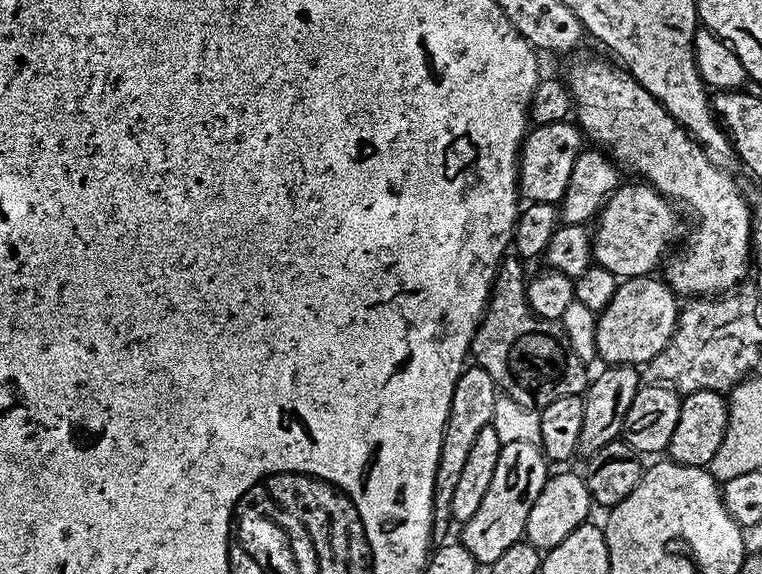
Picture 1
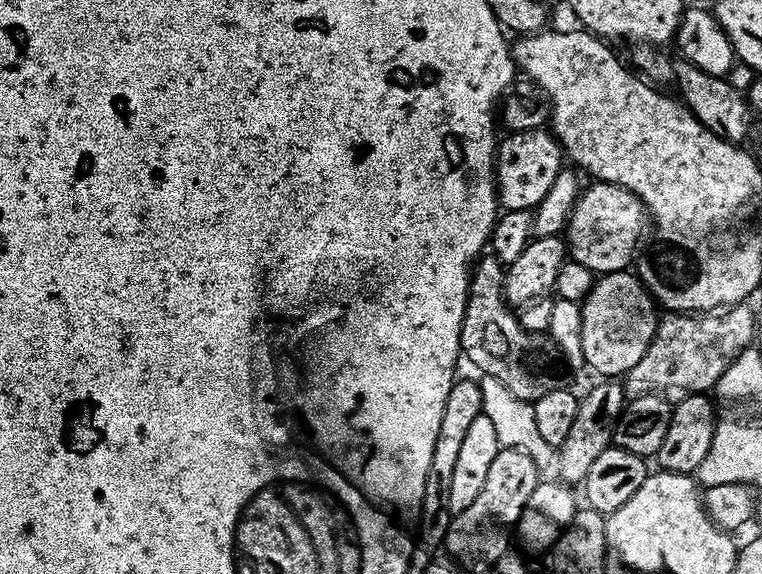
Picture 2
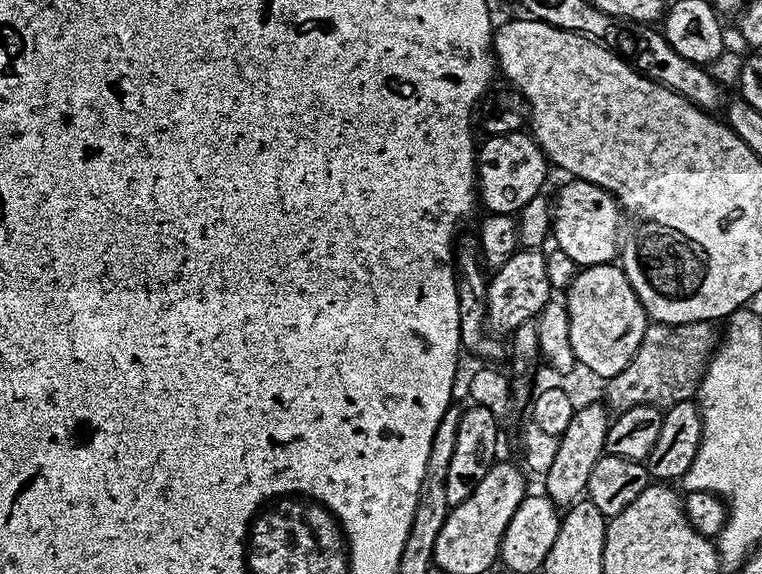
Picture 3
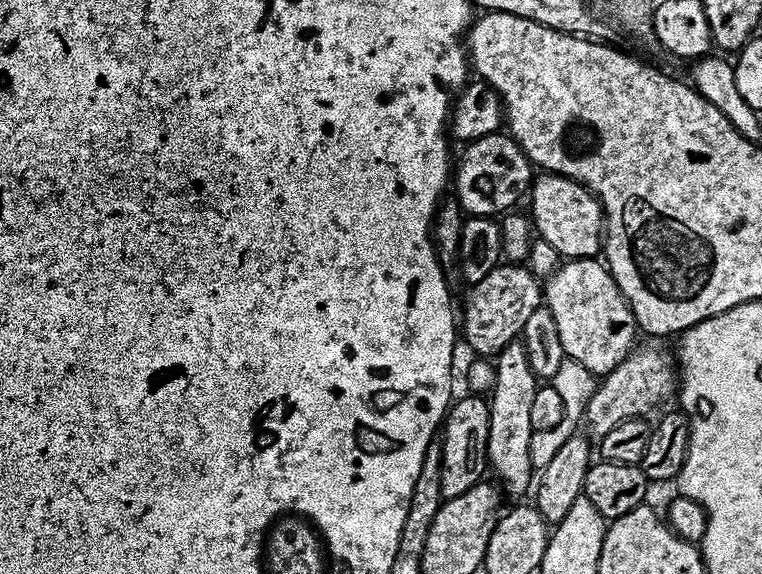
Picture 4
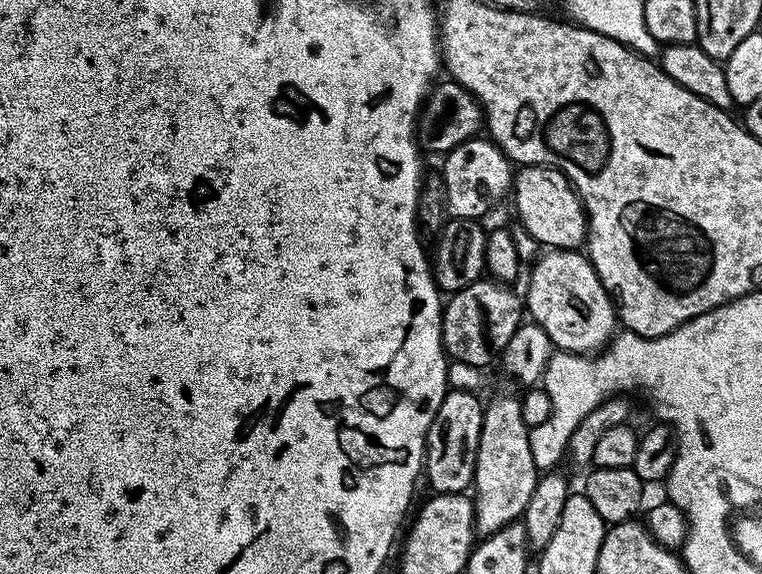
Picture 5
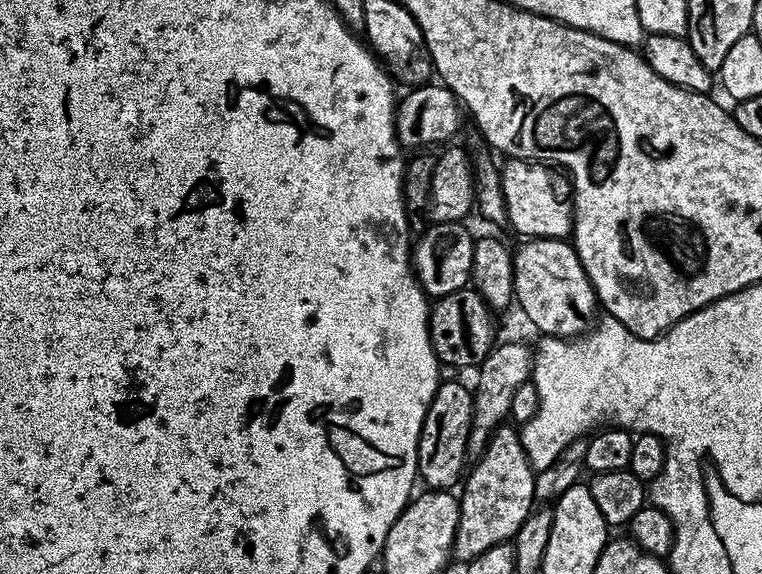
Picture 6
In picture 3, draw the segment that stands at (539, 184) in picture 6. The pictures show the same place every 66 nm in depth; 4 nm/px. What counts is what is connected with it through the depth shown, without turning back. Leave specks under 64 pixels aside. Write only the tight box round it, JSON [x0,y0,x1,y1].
[550,178,622,268]

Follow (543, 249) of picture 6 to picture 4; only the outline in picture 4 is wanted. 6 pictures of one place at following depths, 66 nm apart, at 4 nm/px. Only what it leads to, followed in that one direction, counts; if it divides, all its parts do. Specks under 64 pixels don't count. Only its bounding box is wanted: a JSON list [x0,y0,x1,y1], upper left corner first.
[542,258,638,378]

